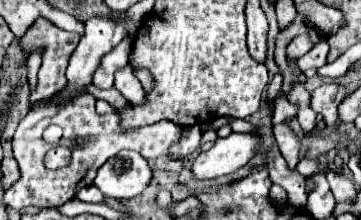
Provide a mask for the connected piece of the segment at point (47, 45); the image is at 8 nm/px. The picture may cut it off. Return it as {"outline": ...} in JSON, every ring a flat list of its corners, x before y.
{"outline":[[38,17,28,31,20,37,20,43,30,51,42,49,42,65,38,71,38,87,32,93,32,103,36,99,46,99,56,95,56,89,64,87,64,69,68,65,70,53,78,45,78,33,68,33,56,27,46,17]]}

